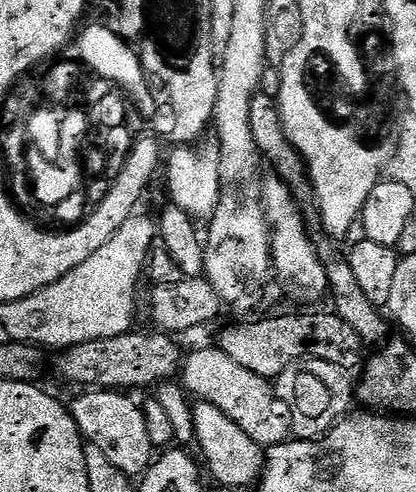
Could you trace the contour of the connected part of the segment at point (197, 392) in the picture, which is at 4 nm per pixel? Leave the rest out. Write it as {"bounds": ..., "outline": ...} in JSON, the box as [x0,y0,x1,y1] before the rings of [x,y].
{"bounds":[181,348,292,447],"outline":[[[218,348],[195,350],[192,354],[190,351],[183,363],[181,385],[192,399],[216,405],[261,447],[279,446],[292,437],[291,415],[276,394],[274,385],[249,372],[249,368],[241,368],[241,364],[229,360],[229,356]]]}

